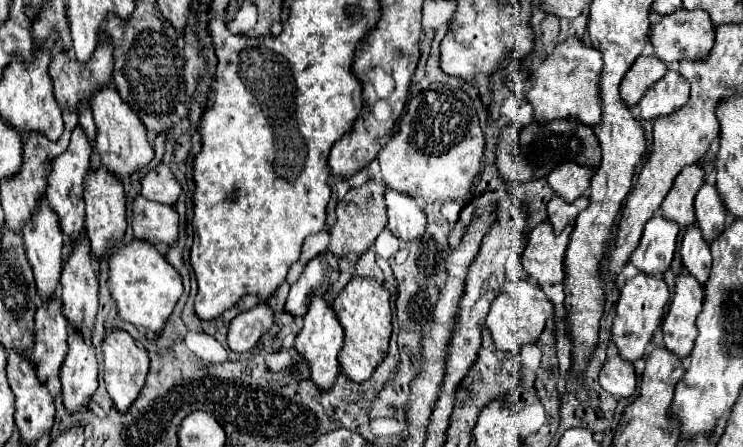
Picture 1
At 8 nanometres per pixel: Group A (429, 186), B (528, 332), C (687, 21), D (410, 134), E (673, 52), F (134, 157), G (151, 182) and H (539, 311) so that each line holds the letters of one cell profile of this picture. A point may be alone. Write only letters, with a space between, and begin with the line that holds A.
A D
B H
C E
F
G

